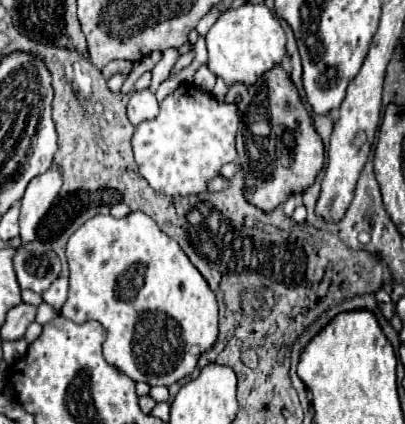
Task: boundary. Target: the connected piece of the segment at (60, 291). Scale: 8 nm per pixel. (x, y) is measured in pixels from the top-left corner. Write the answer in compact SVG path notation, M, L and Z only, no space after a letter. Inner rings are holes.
M57 277L57 279L51 283L51 287L49 287L41 297L43 297L45 303L53 305L53 307L59 311L61 305L65 303L65 299L67 299L67 279L65 279L65 277Z

